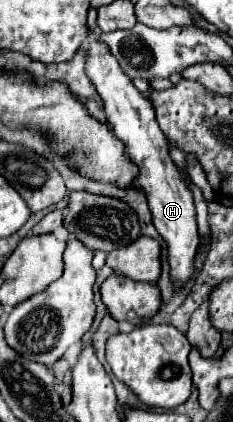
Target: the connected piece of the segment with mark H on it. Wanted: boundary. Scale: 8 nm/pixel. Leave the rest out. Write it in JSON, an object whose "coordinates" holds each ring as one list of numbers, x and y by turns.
{"coordinates":[[90,33,88,41,90,41,90,55,86,59,86,75,94,83,104,103,106,119,112,125,114,135,124,143,126,155,138,167,136,181,140,189,146,193,152,223,168,245,168,263,174,285,182,285,192,277,194,255,200,243,192,191,188,189,180,169,174,165,170,157,168,141,164,141,164,133,160,133,160,127,156,125,152,103,132,85,132,81,124,75,120,65,116,65,116,59,108,53,108,49,104,49,104,43,98,41,98,33]]}

